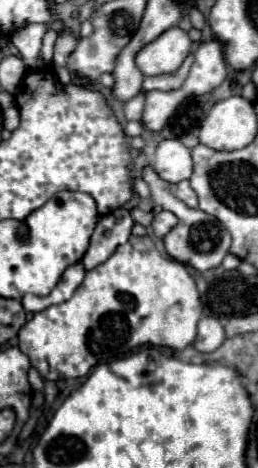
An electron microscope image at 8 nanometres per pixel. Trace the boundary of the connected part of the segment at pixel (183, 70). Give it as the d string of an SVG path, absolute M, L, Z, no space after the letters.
M189 55L174 74L145 77L141 91L147 93L152 90L171 91L180 88L188 76L191 63L193 63L193 55Z

